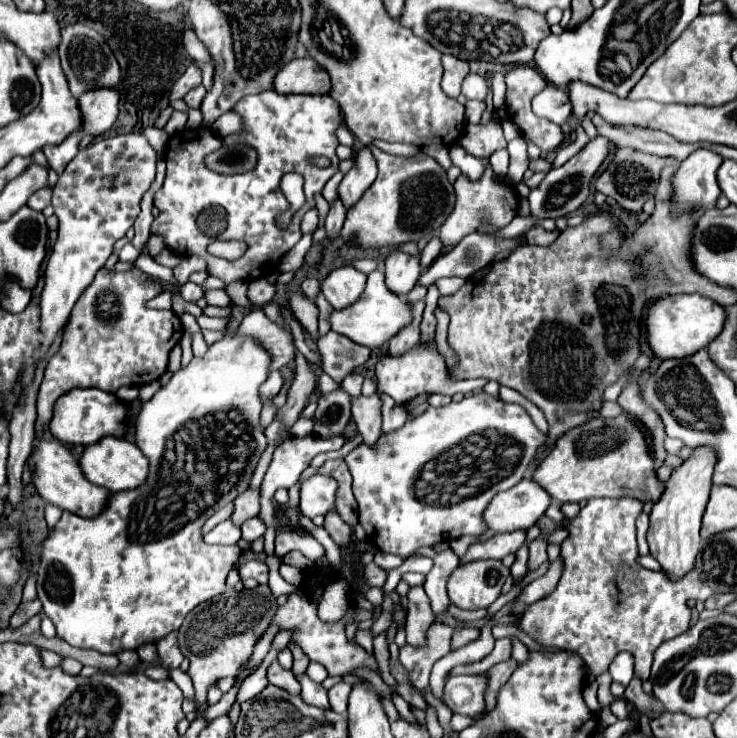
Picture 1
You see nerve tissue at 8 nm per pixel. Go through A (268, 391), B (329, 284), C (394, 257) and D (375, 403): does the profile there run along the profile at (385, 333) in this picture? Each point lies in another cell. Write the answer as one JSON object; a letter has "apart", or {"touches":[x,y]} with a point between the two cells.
{"A":"apart","B":{"touches":[356,299]},"C":{"touches":[388,287]},"D":"apart"}

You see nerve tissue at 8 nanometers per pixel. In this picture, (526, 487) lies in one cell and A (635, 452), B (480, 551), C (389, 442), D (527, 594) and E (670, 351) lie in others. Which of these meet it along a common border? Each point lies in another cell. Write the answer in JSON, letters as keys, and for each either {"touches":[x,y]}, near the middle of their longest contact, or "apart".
{"A":{"touches":[538,484]},"B":{"touches":[510,531]},"C":{"touches":[494,496]},"D":"apart","E":"apart"}

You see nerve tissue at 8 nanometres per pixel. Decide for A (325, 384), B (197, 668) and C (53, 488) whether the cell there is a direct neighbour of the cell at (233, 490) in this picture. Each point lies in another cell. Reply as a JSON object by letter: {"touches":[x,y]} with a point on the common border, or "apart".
{"A":"apart","B":{"touches":[199,604]},"C":{"touches":[88,517]}}

